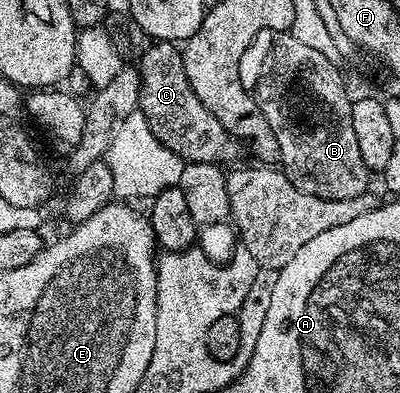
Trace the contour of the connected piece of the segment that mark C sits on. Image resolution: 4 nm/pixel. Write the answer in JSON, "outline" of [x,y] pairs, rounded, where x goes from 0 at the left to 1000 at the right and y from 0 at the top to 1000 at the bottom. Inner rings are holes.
{"outline":[[[383,104],[365,122],[345,160],[350,186],[348,280],[363,290],[365,310],[385,346],[428,387],[458,402],[463,415],[513,412],[528,422],[560,412],[603,410],[603,354],[580,349],[555,326],[545,295],[535,295],[485,244],[475,204],[465,204],[465,163],[453,120],[435,107]]]}

